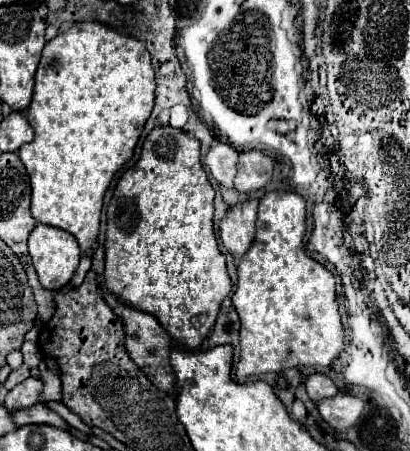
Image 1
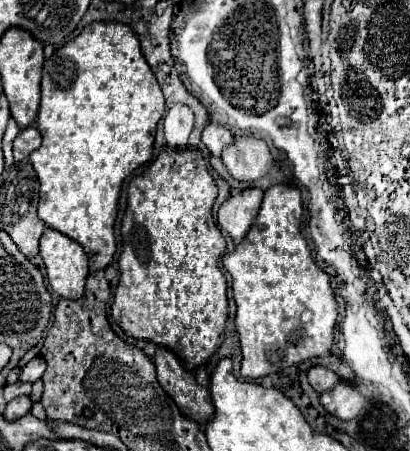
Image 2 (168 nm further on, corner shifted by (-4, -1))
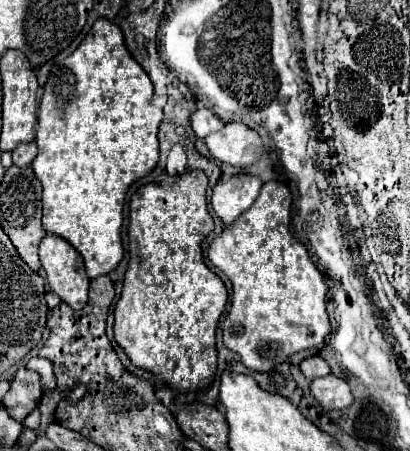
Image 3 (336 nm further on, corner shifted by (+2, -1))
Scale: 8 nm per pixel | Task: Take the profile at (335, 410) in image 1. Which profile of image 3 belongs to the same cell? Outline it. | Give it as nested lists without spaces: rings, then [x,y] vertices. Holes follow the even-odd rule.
[[[329,374],[311,382],[311,394],[325,410],[343,410],[353,404],[353,394],[345,378]]]

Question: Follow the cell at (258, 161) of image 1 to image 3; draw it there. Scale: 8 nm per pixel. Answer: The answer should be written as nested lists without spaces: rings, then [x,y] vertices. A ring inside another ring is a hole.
[[[239,122],[225,124],[217,134],[209,134],[205,144],[213,158],[235,168],[249,168],[259,160],[263,152],[261,136]]]

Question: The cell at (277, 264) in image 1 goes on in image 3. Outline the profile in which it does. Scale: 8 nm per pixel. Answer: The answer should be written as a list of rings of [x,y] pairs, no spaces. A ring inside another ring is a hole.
[[[265,182],[253,206],[213,240],[209,260],[231,280],[233,300],[223,342],[241,356],[243,366],[269,372],[289,356],[317,348],[329,334],[325,312],[327,284],[305,246],[289,232],[291,192],[283,182]]]

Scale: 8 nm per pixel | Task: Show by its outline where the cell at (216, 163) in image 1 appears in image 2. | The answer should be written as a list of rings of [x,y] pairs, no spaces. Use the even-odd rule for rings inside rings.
[[[209,122],[201,134],[201,142],[209,148],[211,154],[221,154],[221,150],[233,142],[233,134],[219,122]]]

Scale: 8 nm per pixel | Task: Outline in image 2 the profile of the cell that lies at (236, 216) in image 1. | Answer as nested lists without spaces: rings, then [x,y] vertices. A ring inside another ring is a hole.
[[[245,188],[241,192],[231,192],[231,196],[221,204],[217,212],[219,226],[225,228],[235,242],[243,240],[253,220],[257,218],[261,200],[263,190],[259,188]]]

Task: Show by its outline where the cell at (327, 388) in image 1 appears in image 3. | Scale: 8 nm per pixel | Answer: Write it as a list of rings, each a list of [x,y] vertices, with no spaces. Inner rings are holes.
[[[311,356],[311,358],[303,360],[303,362],[299,364],[299,368],[301,368],[303,376],[305,376],[309,382],[313,382],[315,378],[323,378],[323,376],[331,374],[327,362],[325,362],[323,358],[319,358],[319,356]]]

